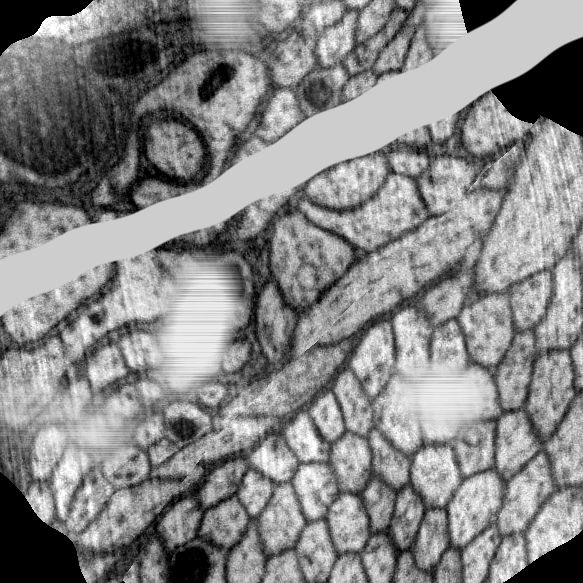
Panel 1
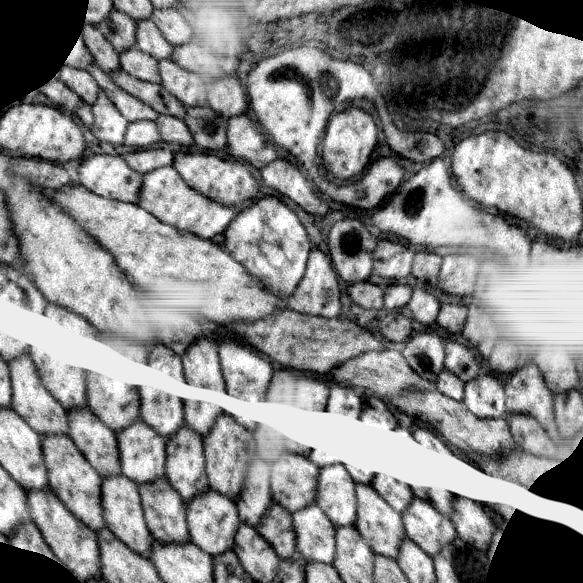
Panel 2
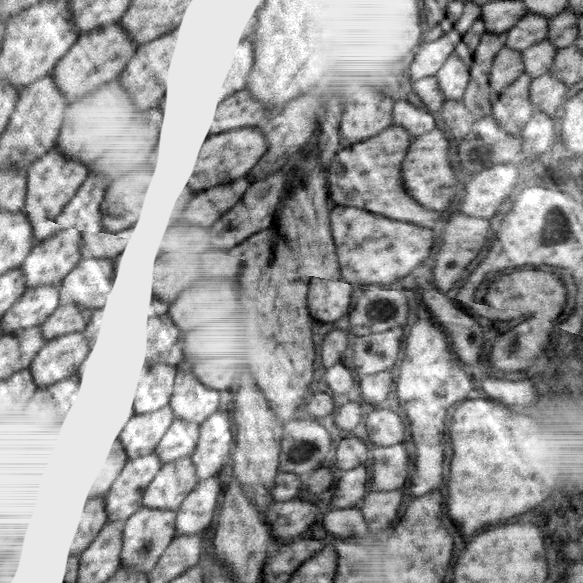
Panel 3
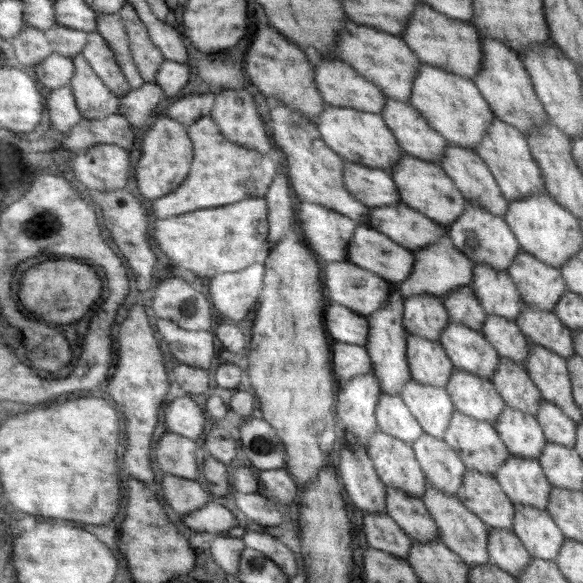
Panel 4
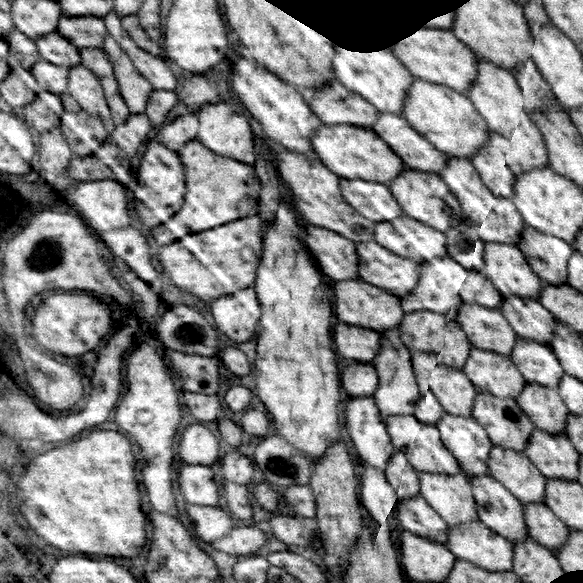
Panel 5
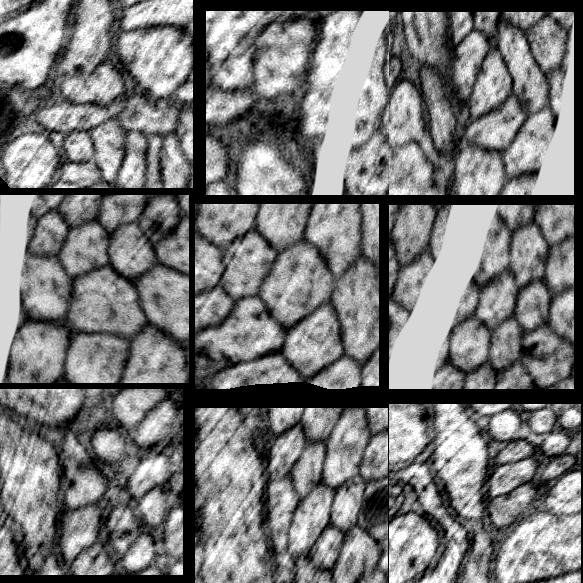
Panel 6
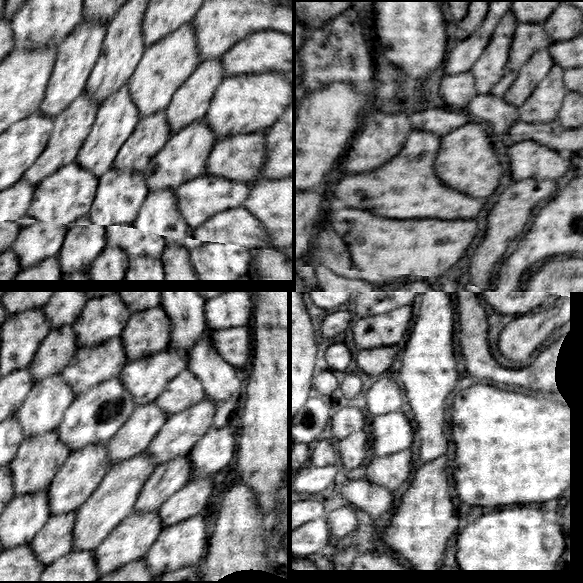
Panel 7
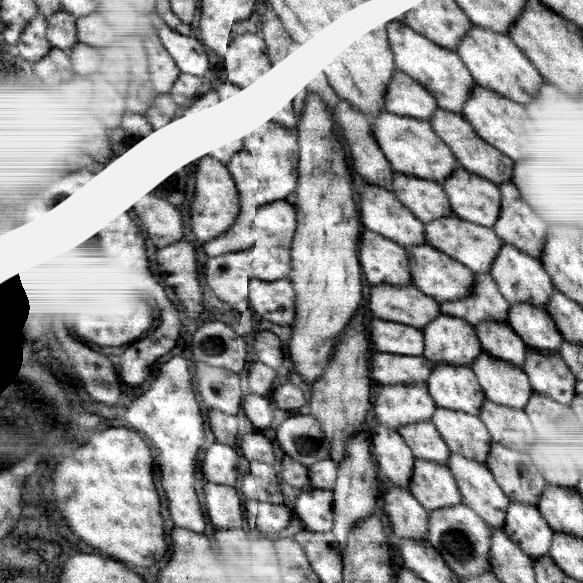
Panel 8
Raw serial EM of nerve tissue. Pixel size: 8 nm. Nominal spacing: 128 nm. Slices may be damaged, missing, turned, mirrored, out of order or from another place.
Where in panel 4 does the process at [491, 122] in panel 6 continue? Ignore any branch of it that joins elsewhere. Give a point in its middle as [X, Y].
[373, 250]

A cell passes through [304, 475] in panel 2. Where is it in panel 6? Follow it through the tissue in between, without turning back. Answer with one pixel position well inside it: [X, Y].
[547, 38]

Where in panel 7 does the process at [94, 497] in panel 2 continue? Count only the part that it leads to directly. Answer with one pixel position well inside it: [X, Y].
[158, 72]

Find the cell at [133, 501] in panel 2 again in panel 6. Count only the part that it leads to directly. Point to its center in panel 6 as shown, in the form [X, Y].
[158, 378]

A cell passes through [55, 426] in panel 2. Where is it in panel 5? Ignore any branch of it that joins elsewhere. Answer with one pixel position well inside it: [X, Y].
[376, 73]

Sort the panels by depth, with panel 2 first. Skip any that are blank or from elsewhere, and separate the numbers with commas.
2, 1, 8, 3, 5, 4, 7, 6

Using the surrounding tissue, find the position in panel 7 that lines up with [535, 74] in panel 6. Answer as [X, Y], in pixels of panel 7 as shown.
[168, 245]

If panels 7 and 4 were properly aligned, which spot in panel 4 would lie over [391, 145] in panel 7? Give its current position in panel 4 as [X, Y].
[223, 133]

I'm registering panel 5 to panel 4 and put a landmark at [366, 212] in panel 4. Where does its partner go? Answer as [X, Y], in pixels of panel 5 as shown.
[354, 223]

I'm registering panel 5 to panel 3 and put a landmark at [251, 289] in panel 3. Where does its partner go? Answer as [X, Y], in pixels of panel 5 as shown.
[324, 302]

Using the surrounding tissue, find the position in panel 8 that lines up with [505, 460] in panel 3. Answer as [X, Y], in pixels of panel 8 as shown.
[88, 491]

